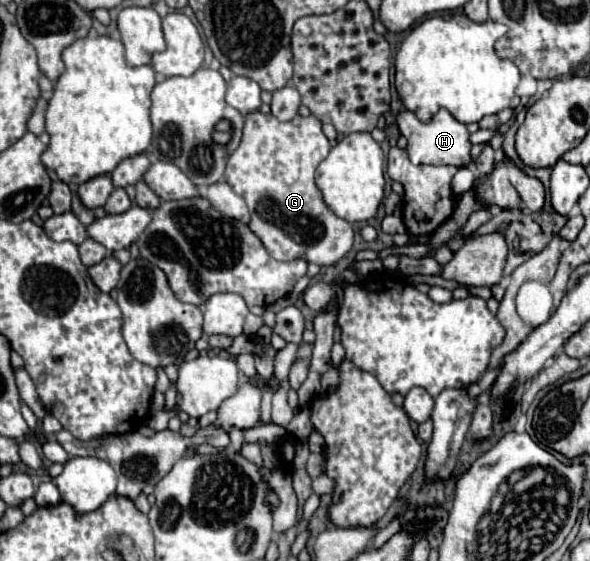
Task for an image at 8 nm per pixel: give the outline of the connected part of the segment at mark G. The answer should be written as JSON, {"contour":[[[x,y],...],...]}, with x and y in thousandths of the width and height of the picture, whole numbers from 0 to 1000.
{"contour":[[[427,200],[417,207],[414,221],[414,242],[407,250],[407,260],[390,275],[380,324],[393,332],[400,346],[407,346],[424,374],[424,410],[444,428],[454,453],[468,463],[498,463],[512,460],[522,467],[532,467],[539,474],[563,474],[576,460],[586,456],[586,449],[597,442],[600,414],[597,403],[573,389],[546,357],[546,342],[539,339],[532,324],[532,310],[539,292],[556,278],[559,257],[556,246],[546,235],[546,217],[532,207],[512,210],[502,207],[492,217],[475,217],[461,203]]]}

